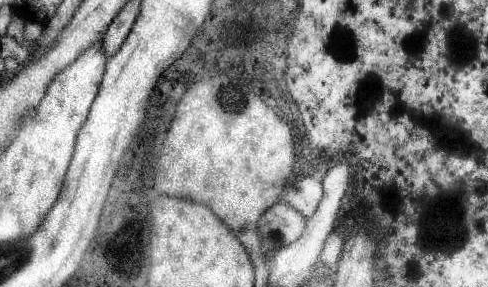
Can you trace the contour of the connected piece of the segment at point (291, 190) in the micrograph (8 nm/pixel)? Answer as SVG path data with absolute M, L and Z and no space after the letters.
M314 176L302 178L296 182L296 178L291 185L288 185L283 193L281 202L292 206L300 212L307 220L317 211L324 196L324 186L322 182Z

